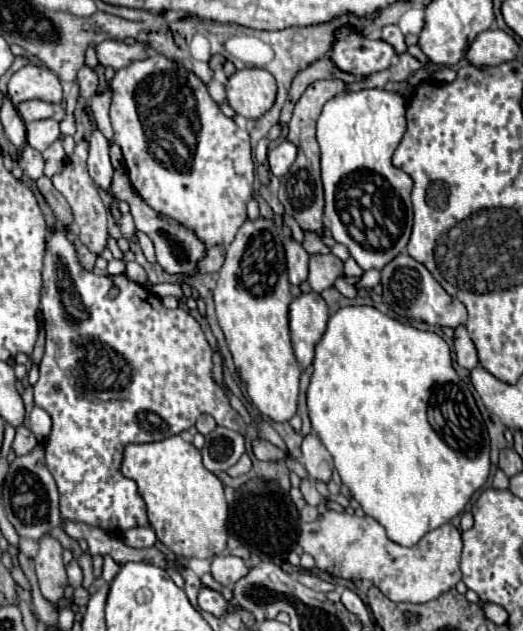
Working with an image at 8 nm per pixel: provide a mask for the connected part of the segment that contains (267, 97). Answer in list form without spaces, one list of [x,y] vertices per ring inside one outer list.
[[[265,69],[235,71],[227,83],[227,103],[237,115],[247,119],[263,117],[275,101],[275,77]]]

